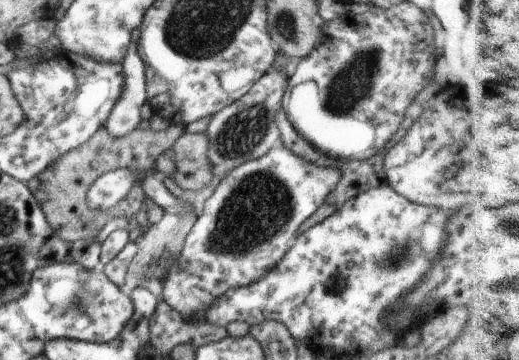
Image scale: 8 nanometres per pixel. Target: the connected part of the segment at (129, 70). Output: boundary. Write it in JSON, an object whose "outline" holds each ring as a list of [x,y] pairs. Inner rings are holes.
{"outline":[[[139,28],[132,30],[130,44],[121,62],[125,87],[105,122],[104,128],[113,137],[125,137],[138,128],[141,121],[140,108],[147,102],[145,66],[137,49],[140,35]]]}

